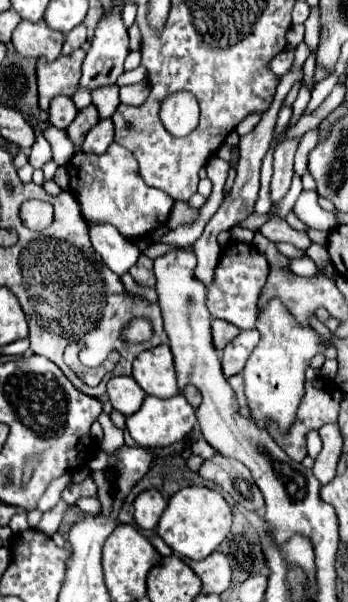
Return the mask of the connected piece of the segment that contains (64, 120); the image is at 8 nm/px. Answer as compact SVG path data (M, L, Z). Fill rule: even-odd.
M60 95L60 97L52 99L50 111L48 111L48 115L50 115L48 121L50 121L54 127L58 127L58 129L66 129L66 127L74 121L76 113L78 113L78 109L76 109L74 101L72 101L70 97Z

